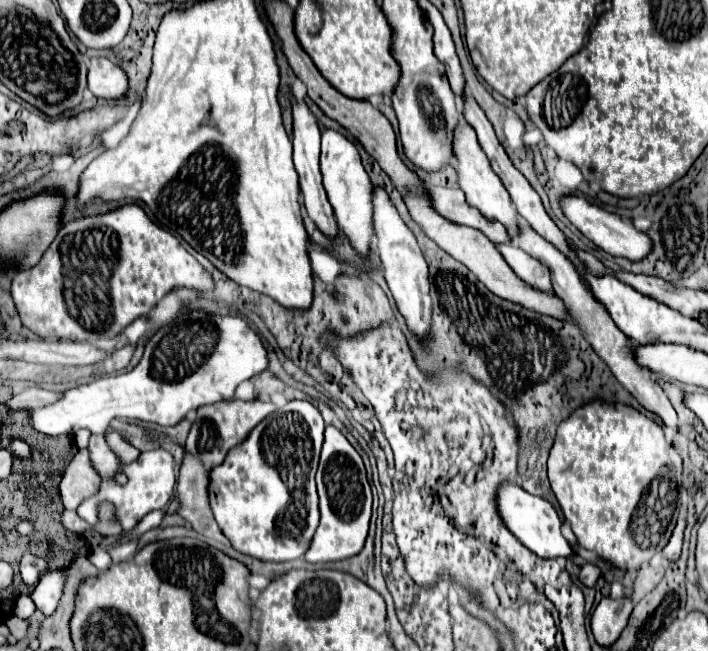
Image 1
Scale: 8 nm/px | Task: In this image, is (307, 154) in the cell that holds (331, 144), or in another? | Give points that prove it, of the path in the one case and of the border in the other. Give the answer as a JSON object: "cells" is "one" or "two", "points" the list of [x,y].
{"cells":"two","points":[[321,132],[320,170],[323,176],[323,185],[328,195],[328,200],[334,209],[334,216],[339,228]]}

